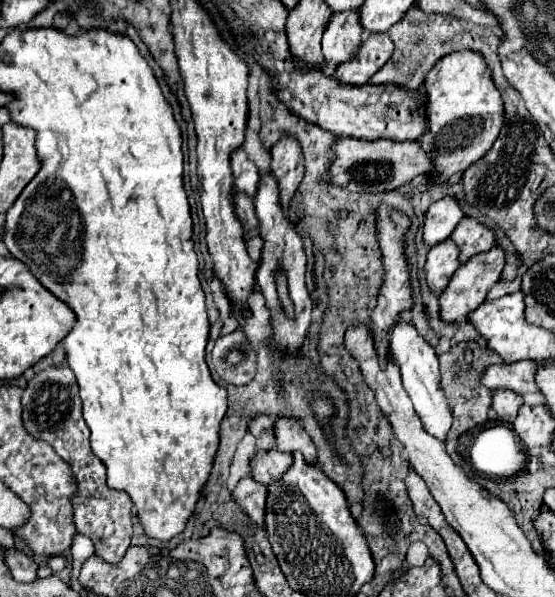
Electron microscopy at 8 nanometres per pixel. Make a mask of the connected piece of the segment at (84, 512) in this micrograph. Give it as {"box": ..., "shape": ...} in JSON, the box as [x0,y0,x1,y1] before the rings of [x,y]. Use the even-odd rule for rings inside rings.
{"box":[22,363,132,563],"shape":[[[66,363],[48,367],[28,381],[28,387],[22,395],[24,429],[34,439],[50,443],[54,451],[70,465],[76,483],[76,493],[72,495],[76,531],[92,539],[96,553],[104,561],[118,563],[130,547],[132,539],[132,503],[126,493],[118,493],[106,485],[106,467],[90,449],[90,431],[80,413],[82,401],[78,395],[78,383]],[[60,413],[68,413],[62,423]]]}

